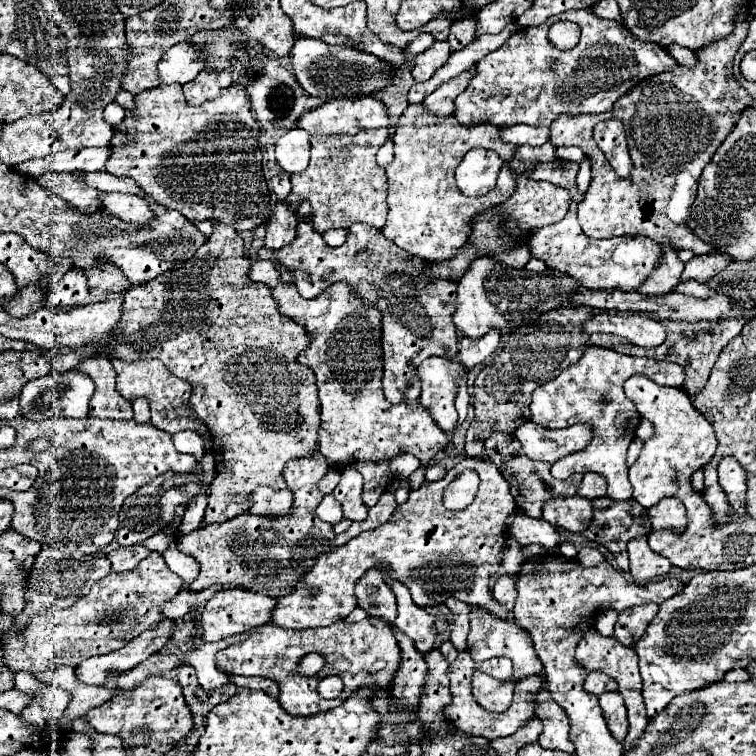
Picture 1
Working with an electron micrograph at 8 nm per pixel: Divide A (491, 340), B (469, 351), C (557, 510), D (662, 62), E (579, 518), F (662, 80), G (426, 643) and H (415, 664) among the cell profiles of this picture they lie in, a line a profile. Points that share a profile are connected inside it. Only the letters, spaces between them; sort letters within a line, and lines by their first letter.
A B
C E
D
F
G
H

